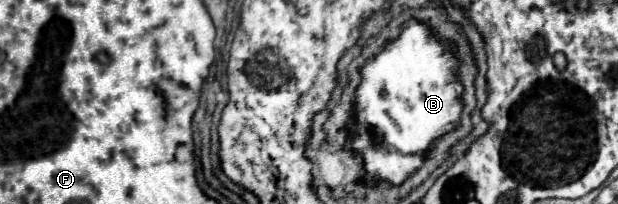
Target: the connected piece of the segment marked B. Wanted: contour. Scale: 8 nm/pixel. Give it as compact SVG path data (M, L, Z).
M412 18L403 24L402 35L398 41L388 43L386 49L366 62L362 68L362 85L356 91L358 97L358 121L354 125L356 137L346 143L346 147L362 151L364 167L368 179L386 179L394 185L402 183L414 169L420 167L424 153L432 143L450 131L460 117L460 83L456 81L456 59L448 55L448 47L442 47L438 39L434 39L426 25L420 25Z

